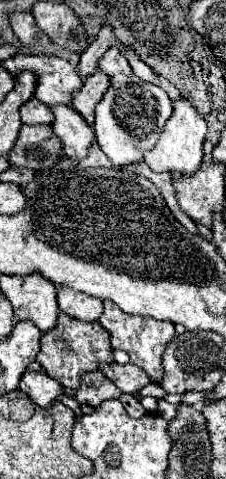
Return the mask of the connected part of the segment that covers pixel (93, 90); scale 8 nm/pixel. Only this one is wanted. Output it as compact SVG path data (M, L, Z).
M97 70L89 78L85 78L83 86L73 94L73 104L71 104L73 110L77 110L83 116L83 120L87 120L91 126L93 126L95 104L101 100L107 86L109 86L109 76L105 76L105 72L101 72L101 70Z

